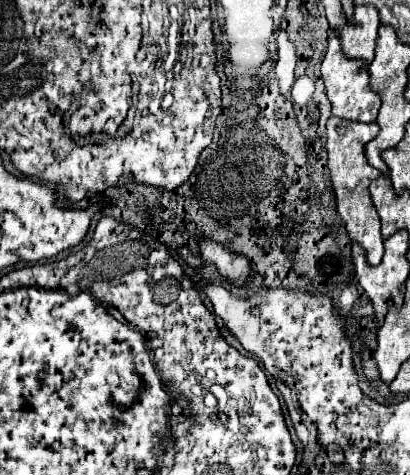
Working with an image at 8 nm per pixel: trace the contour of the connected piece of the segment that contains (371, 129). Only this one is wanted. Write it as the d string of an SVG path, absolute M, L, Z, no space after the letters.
M332 116L326 124L328 168L332 174L332 188L334 188L336 200L338 200L338 214L346 222L348 236L366 248L368 262L374 266L380 264L384 246L382 246L382 234L380 234L380 216L372 204L368 186L374 178L380 176L380 172L368 164L366 154L364 154L364 146L378 134L378 130L380 128L376 122L370 122L370 124L350 122L350 120L336 118L336 116Z

